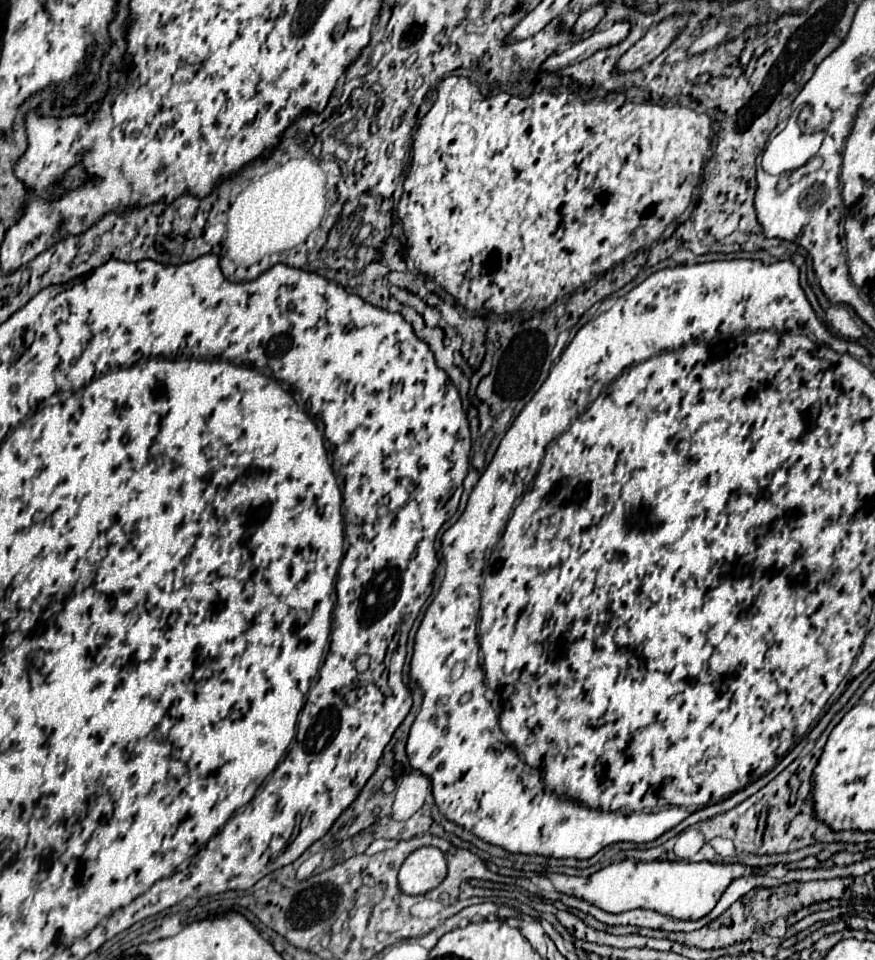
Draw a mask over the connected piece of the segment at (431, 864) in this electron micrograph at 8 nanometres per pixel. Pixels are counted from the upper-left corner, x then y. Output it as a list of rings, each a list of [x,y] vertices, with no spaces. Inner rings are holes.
[[[420,847],[406,857],[398,873],[398,885],[406,895],[424,895],[436,889],[448,873],[444,853],[438,847]]]

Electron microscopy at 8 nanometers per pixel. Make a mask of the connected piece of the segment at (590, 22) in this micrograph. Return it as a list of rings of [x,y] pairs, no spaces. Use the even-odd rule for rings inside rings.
[[[598,3],[594,7],[590,7],[588,11],[584,11],[578,21],[574,23],[572,27],[572,35],[582,35],[584,31],[590,31],[598,25],[598,21],[604,17],[604,11],[606,11],[606,3]]]

